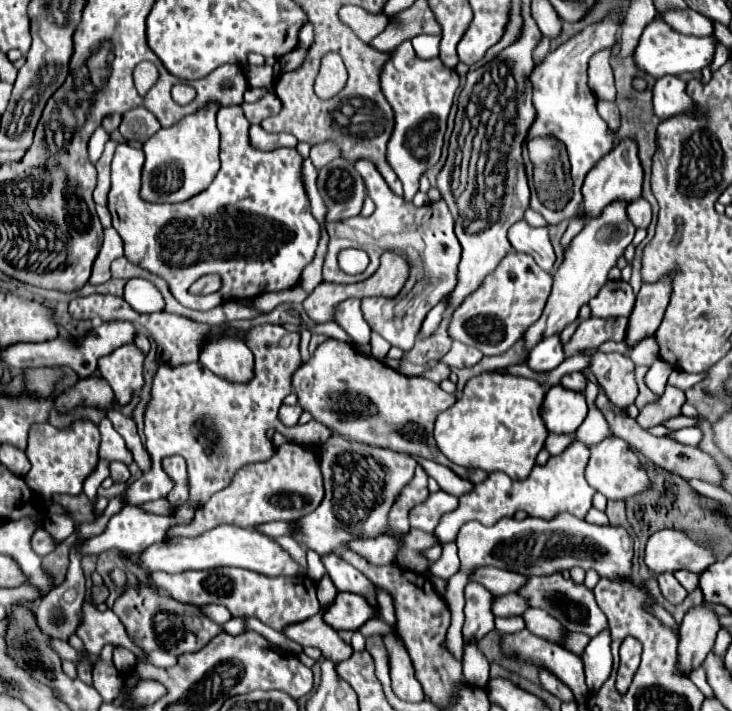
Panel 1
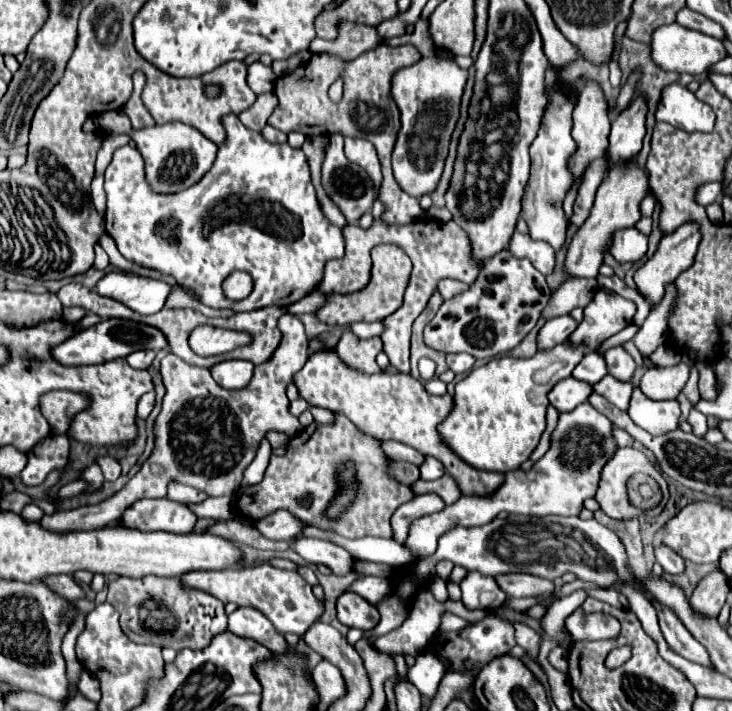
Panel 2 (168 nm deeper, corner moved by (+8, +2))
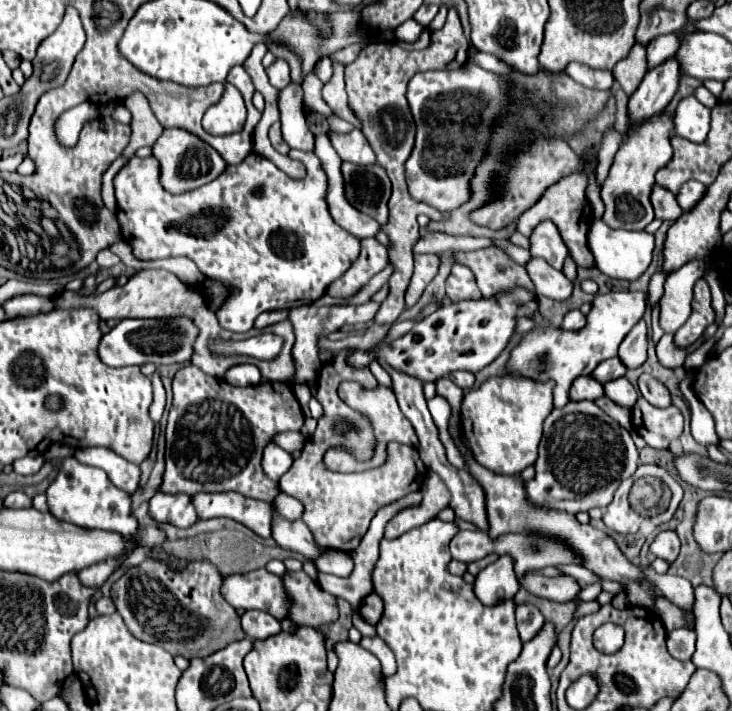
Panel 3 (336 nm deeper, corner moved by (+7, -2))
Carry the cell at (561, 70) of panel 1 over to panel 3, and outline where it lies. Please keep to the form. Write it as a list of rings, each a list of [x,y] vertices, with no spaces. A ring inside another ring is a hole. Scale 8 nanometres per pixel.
[[[540,222],[538,228],[530,236],[532,240],[532,256],[546,260],[550,266],[562,270],[564,260],[568,256],[568,248],[564,248],[564,242],[560,240],[560,234],[556,232],[556,226],[552,222]]]

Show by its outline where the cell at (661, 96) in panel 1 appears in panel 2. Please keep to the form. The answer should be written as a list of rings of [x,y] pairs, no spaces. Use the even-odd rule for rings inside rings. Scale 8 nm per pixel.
[[[669,84],[661,90],[655,118],[687,132],[711,132],[715,124],[715,114],[711,106],[697,100],[693,92],[679,84]]]

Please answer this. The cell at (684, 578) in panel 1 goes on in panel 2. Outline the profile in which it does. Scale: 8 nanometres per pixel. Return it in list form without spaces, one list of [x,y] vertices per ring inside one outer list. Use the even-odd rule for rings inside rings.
[[[657,546],[655,548],[655,556],[657,556],[657,562],[663,566],[663,570],[667,574],[683,574],[685,572],[685,562],[679,554],[671,552],[669,548],[663,548],[663,546]]]

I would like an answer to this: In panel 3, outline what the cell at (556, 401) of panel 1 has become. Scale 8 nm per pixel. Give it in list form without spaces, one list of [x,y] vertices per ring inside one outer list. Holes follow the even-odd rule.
[[[580,376],[572,384],[572,400],[596,400],[604,396],[604,386],[594,376]]]

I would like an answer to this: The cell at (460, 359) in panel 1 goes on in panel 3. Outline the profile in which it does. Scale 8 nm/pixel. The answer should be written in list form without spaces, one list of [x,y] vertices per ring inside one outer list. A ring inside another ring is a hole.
[[[460,370],[460,372],[452,372],[450,378],[452,378],[452,382],[458,384],[460,388],[472,388],[474,382],[476,382],[474,374],[472,374],[472,372],[464,372],[464,370]]]

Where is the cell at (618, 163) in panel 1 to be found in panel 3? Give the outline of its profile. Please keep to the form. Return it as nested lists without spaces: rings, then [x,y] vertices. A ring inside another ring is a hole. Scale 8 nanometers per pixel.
[[[668,58],[660,66],[648,70],[642,84],[628,102],[628,116],[632,120],[632,126],[662,112],[676,94],[680,78],[682,70],[676,58]]]

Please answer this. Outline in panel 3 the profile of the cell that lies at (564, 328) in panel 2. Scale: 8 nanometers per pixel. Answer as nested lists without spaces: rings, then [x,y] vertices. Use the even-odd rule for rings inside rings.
[[[570,310],[564,316],[564,322],[562,322],[564,330],[580,330],[584,326],[586,326],[586,316],[580,310]]]

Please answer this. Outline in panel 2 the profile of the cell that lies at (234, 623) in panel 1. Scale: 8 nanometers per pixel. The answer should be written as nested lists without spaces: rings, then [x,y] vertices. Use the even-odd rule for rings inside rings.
[[[237,608],[233,614],[229,614],[227,628],[237,636],[257,640],[271,652],[287,654],[287,650],[289,650],[287,640],[279,632],[275,632],[275,628],[269,624],[269,620],[265,620],[265,616],[261,612],[257,612],[255,608]]]

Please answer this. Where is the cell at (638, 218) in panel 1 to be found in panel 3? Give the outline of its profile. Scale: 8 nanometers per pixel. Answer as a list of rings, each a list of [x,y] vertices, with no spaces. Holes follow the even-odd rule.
[[[654,184],[652,188],[650,202],[654,206],[654,214],[658,220],[676,220],[682,214],[682,208],[676,204],[674,194],[668,188],[662,188],[658,184]]]

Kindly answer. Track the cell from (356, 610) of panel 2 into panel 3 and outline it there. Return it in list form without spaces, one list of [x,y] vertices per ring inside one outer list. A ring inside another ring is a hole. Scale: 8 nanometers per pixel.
[[[376,592],[368,594],[368,596],[362,600],[360,612],[362,612],[362,616],[366,618],[366,622],[378,624],[380,616],[382,616],[382,600],[380,600],[380,596],[376,596]]]

